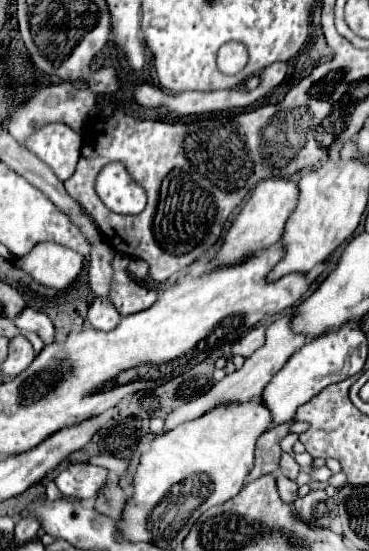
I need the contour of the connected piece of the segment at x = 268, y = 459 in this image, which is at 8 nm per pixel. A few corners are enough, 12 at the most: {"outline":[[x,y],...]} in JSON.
{"outline":[[294,419],[264,431],[256,443],[250,479],[278,471],[280,439]]}

